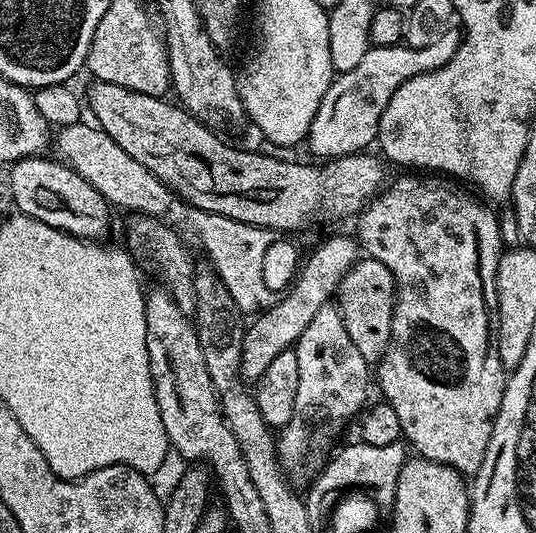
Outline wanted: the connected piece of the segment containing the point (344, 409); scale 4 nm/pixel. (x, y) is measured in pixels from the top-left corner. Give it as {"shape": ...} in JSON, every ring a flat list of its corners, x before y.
{"shape":[[337,306,322,307,308,324,308,329,296,344,300,361,300,385,296,395,294,416,281,428,276,439,278,460,291,484,309,484,321,472,324,459,321,455,329,452,330,438,349,419,363,414,366,394,372,391,372,367,356,349,355,342,348,335,344,317]]}

